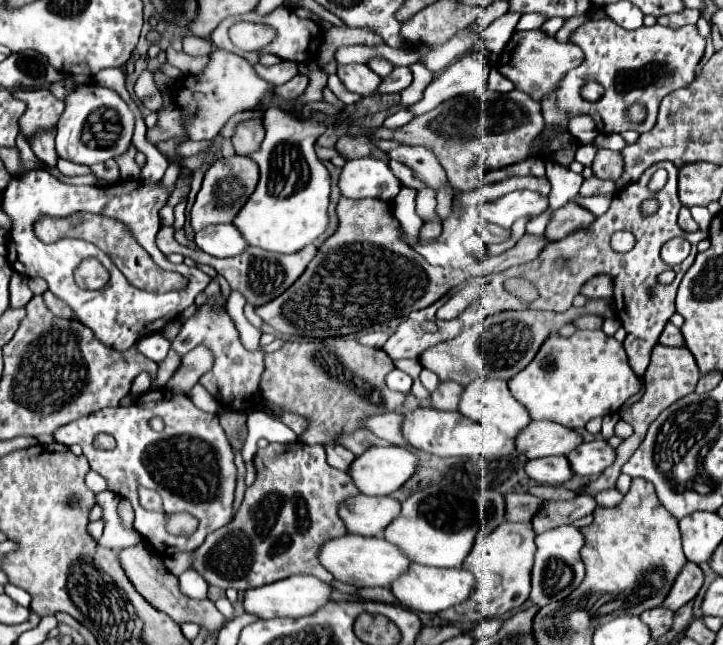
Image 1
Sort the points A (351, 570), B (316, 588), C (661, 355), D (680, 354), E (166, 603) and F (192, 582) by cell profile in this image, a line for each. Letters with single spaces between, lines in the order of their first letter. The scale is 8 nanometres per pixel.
A
B
C D
E
F

